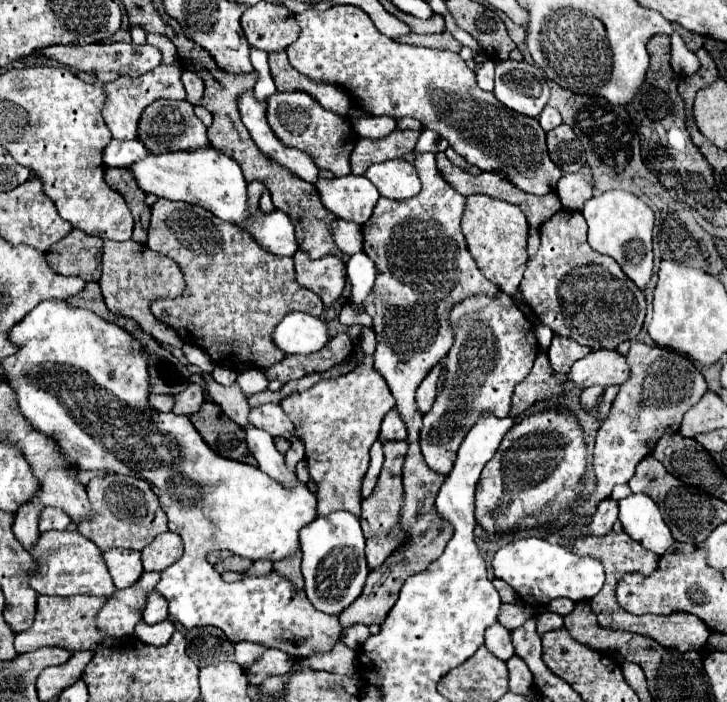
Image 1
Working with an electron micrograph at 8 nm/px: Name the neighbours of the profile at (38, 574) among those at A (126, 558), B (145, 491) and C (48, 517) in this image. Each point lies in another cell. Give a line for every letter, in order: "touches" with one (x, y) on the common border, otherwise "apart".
A: touches (108, 570)
B: touches (88, 538)
C: touches (55, 529)

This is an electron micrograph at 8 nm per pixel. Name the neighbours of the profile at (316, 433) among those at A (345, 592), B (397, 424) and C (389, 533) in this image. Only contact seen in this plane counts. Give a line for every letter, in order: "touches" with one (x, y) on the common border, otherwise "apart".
A: touches (339, 510)
B: touches (381, 423)
C: touches (360, 507)

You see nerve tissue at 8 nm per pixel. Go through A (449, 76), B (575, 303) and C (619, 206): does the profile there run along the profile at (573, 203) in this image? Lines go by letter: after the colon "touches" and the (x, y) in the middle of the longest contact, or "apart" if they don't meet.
A: touches (558, 181)
B: touches (571, 209)
C: touches (586, 201)

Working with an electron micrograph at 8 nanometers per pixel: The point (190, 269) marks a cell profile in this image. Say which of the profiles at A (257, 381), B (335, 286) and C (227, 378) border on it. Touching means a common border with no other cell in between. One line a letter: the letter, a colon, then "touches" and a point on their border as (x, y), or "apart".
A: touches (249, 368)
B: touches (306, 287)
C: touches (227, 368)

